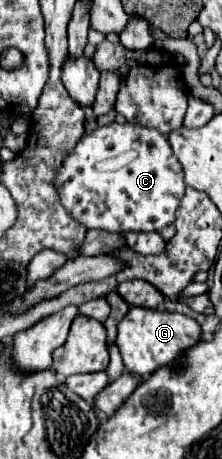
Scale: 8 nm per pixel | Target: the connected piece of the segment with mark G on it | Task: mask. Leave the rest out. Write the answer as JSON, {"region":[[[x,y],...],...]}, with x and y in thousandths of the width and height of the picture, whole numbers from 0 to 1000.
{"region":[[[590,669],[581,682],[536,704],[536,730],[527,730],[527,756],[554,778],[554,795],[581,813],[626,817],[662,826],[725,800],[788,804],[797,782],[887,752],[905,739],[905,712],[878,695],[815,686],[815,682],[761,682],[761,678],[698,678],[698,673],[644,673],[644,669]]]}

